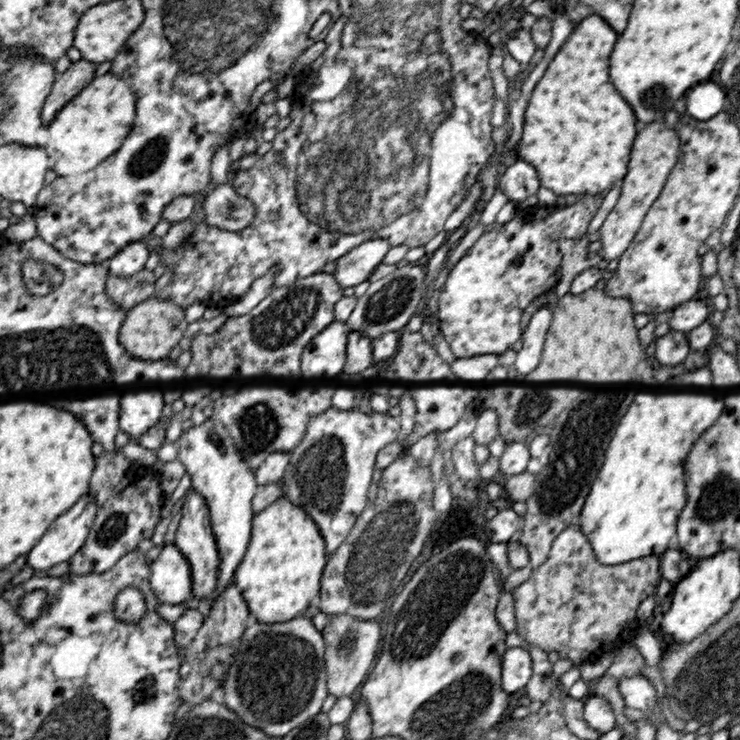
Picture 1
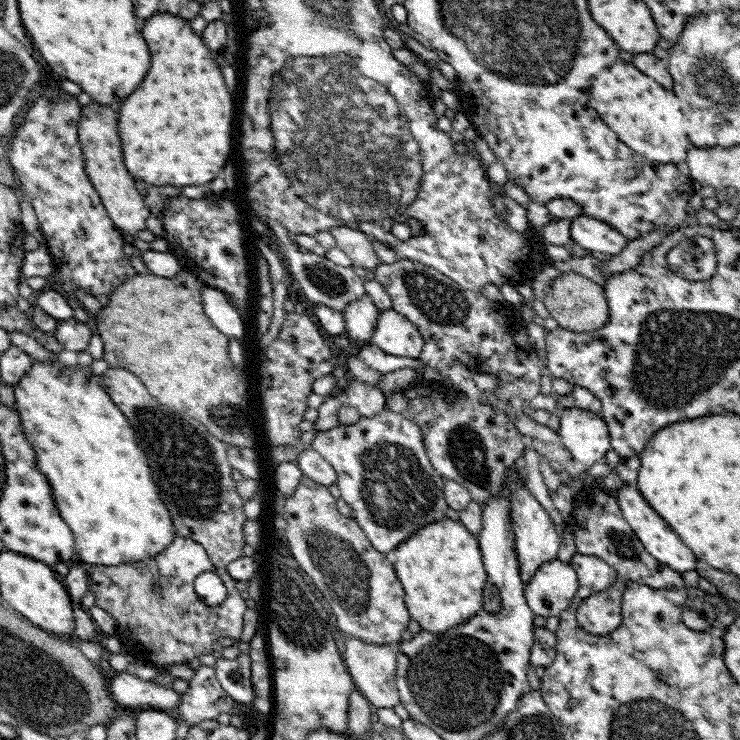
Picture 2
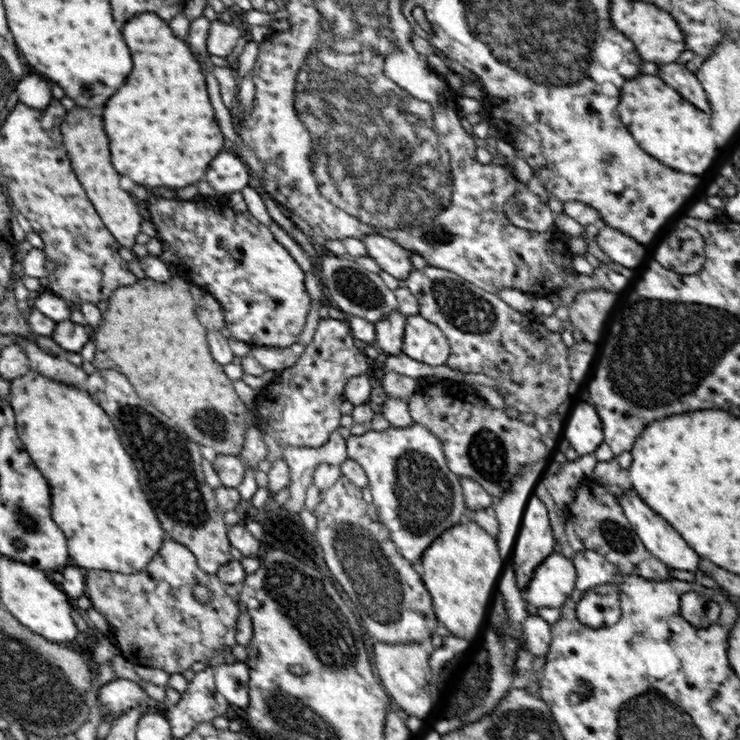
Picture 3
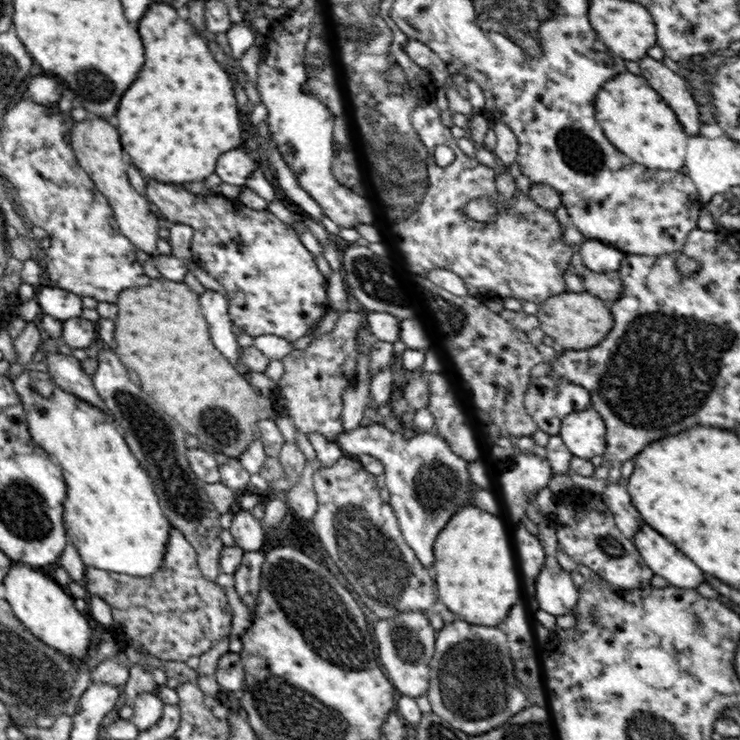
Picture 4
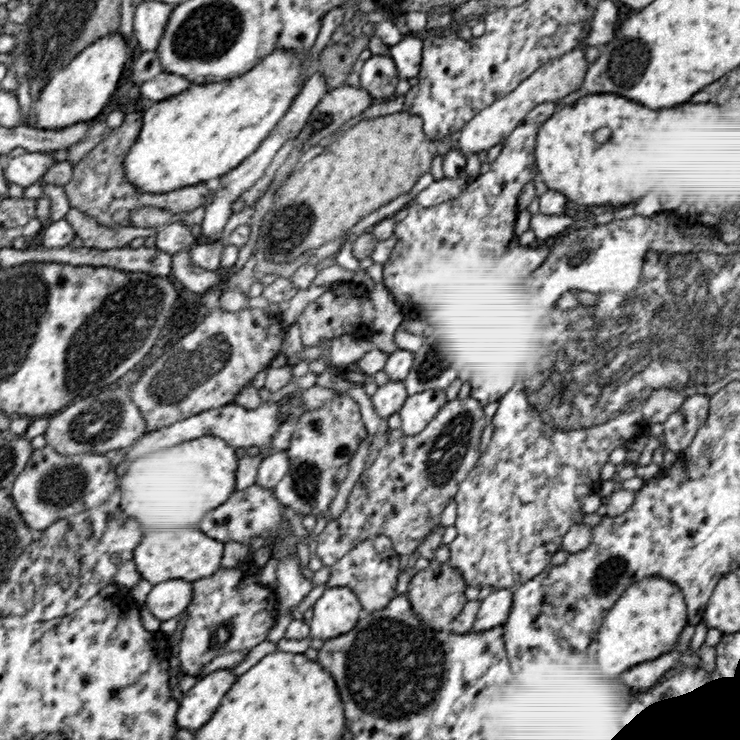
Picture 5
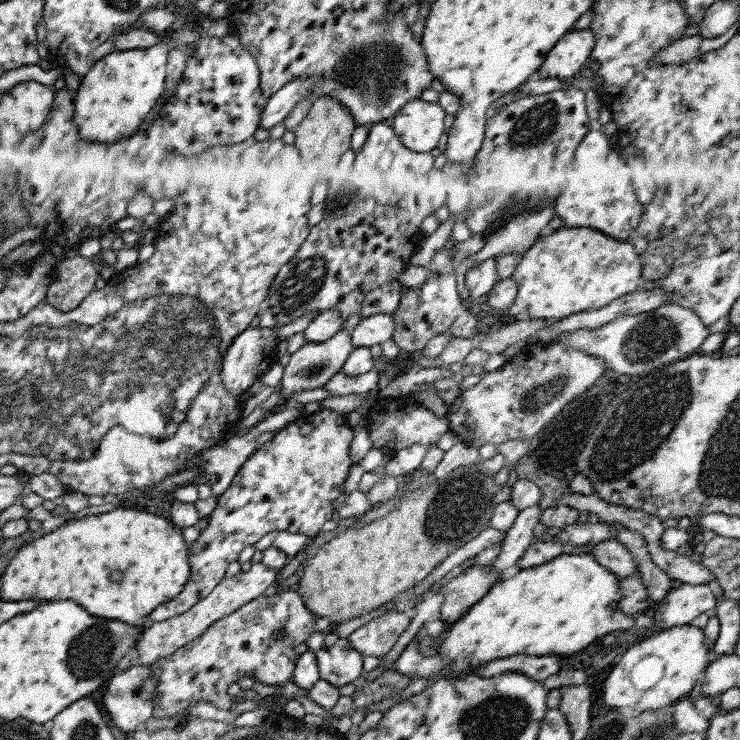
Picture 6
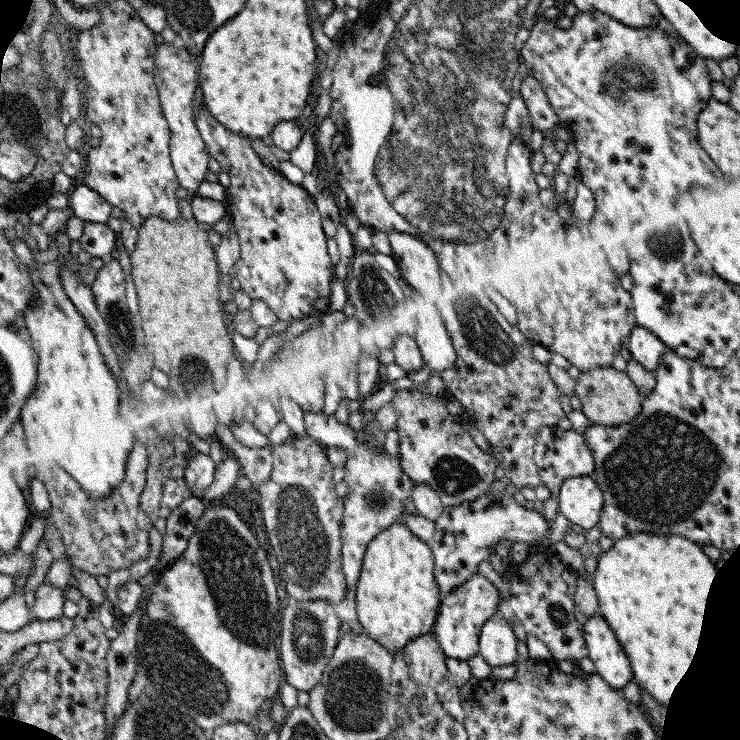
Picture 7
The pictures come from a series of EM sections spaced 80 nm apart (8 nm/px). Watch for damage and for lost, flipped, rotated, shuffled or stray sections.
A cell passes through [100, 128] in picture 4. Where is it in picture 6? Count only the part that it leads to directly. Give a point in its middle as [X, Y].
[160, 640]

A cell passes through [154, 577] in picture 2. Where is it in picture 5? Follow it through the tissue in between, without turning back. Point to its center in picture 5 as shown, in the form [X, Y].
[99, 188]

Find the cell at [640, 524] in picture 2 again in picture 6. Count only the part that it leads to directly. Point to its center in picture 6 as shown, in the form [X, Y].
[566, 58]

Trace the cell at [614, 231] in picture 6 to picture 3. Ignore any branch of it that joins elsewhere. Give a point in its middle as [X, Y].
[533, 542]

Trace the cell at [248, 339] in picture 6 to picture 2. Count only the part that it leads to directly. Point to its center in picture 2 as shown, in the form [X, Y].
[355, 244]

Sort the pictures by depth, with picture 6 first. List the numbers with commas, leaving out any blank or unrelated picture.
6, 5, 7, 4, 1, 3, 2

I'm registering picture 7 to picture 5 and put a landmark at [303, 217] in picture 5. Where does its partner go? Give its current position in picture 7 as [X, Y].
[195, 370]

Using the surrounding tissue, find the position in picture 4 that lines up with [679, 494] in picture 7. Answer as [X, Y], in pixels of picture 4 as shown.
[684, 389]

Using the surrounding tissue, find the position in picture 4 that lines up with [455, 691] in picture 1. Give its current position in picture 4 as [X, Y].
[294, 695]

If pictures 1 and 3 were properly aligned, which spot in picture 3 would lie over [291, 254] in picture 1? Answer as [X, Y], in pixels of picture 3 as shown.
[462, 250]

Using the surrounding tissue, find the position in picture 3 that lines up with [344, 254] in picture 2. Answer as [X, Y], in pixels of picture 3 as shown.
[372, 260]

